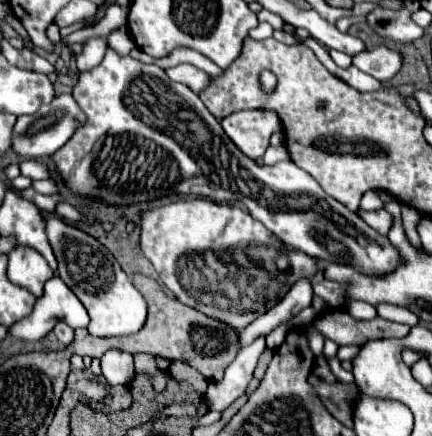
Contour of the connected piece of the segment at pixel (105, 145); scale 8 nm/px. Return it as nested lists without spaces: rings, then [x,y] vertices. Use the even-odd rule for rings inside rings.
[[[108,47],[102,63],[80,75],[72,95],[76,97],[80,109],[88,115],[88,121],[60,151],[54,153],[54,163],[66,187],[70,187],[76,195],[100,197],[102,201],[112,205],[154,201],[170,193],[190,193],[196,197],[208,197],[218,203],[242,201],[268,231],[272,231],[286,245],[300,249],[310,257],[328,263],[350,265],[358,273],[370,277],[388,275],[404,265],[400,251],[390,243],[386,235],[380,235],[368,223],[364,223],[358,213],[326,195],[324,189],[306,171],[300,171],[300,167],[292,165],[290,159],[268,167],[258,165],[250,157],[244,157],[244,153],[240,153],[236,145],[232,145],[218,119],[212,117],[200,97],[186,85],[178,85],[168,79],[164,69],[160,69],[158,65],[146,65],[130,55],[118,55],[114,49]],[[128,107],[150,107],[146,115],[150,117],[150,123],[158,123],[158,129],[152,127],[148,121],[136,117]]]

